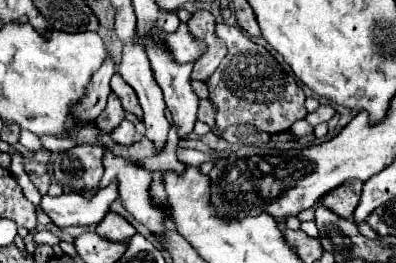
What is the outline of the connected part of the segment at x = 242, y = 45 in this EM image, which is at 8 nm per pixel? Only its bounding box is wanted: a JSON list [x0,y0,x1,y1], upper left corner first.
[206,22,308,134]

